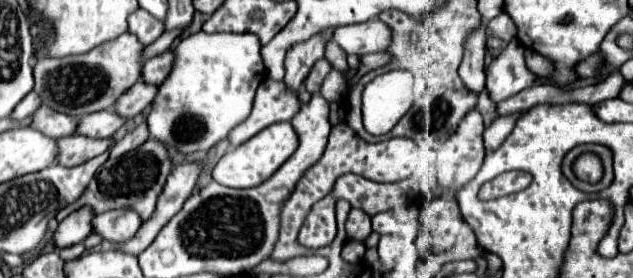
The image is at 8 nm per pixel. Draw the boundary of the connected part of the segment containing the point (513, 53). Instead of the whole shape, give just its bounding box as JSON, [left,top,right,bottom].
[484,39,552,103]

